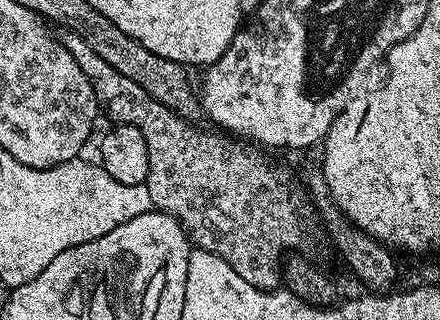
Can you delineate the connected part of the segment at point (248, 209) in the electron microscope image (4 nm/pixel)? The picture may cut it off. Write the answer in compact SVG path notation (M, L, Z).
M64 32L61 42L77 65L81 66L85 77L89 78L95 99L104 116L107 115L114 124L137 127L143 133L148 153L146 184L154 210L173 215L198 250L211 251L229 265L233 265L233 269L237 269L239 276L245 277L249 285L262 291L278 288L281 283L281 263L275 259L282 260L288 253L307 253L303 251L309 250L318 241L319 231L321 235L321 224L315 204L311 202L306 190L291 180L289 172L282 171L279 167L270 167L257 152L242 147L247 145L238 138L215 129L202 131L201 128L194 127L194 122L175 115L156 98L150 97L141 85L97 56L89 43L79 34Z

